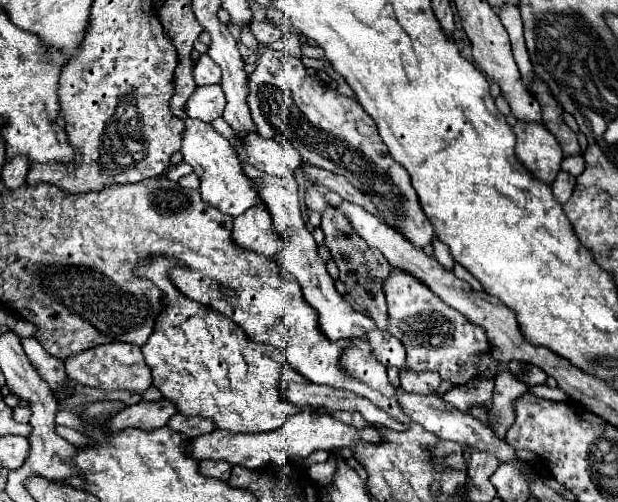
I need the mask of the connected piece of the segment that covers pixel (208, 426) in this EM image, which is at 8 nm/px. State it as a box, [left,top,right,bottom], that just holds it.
[169,414,217,438]

